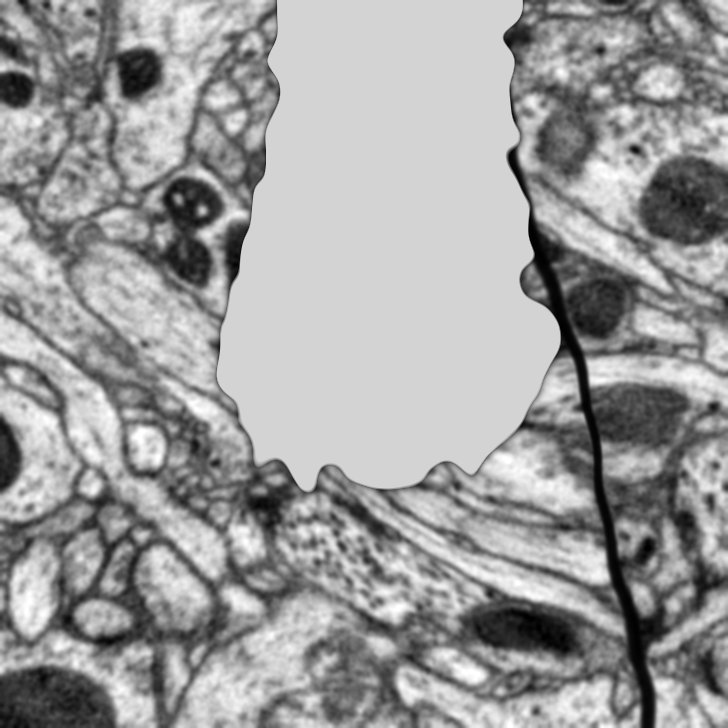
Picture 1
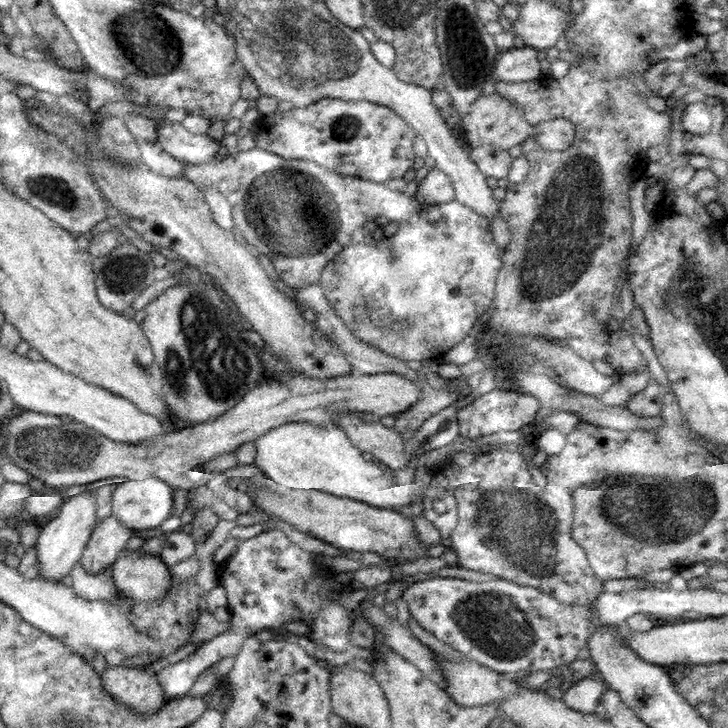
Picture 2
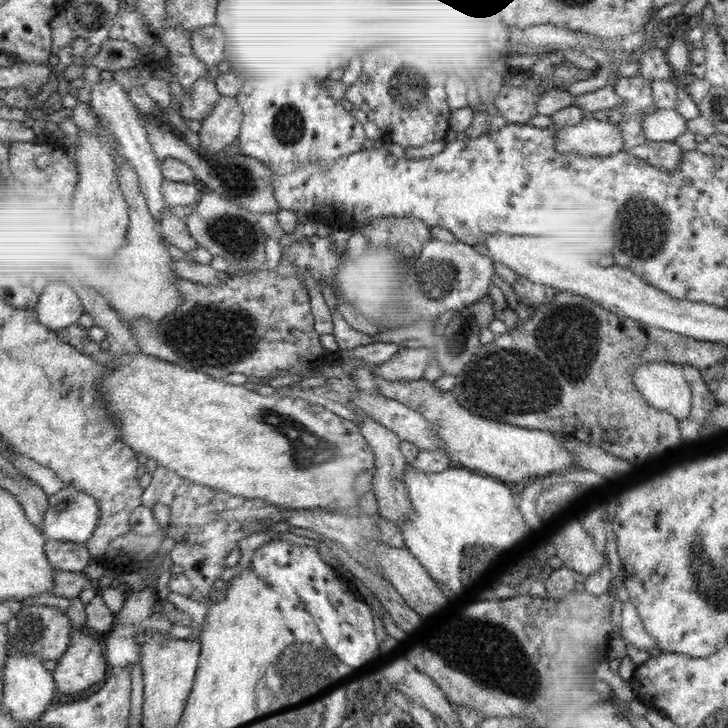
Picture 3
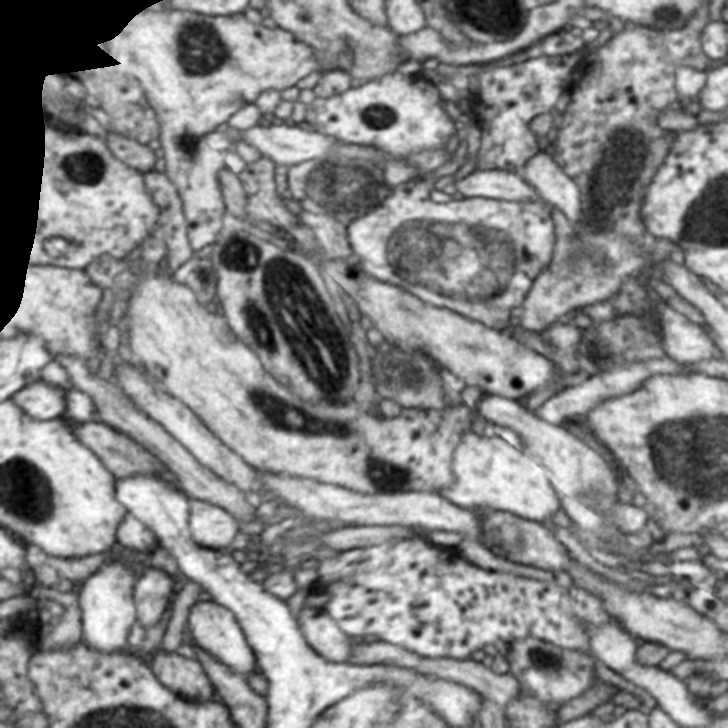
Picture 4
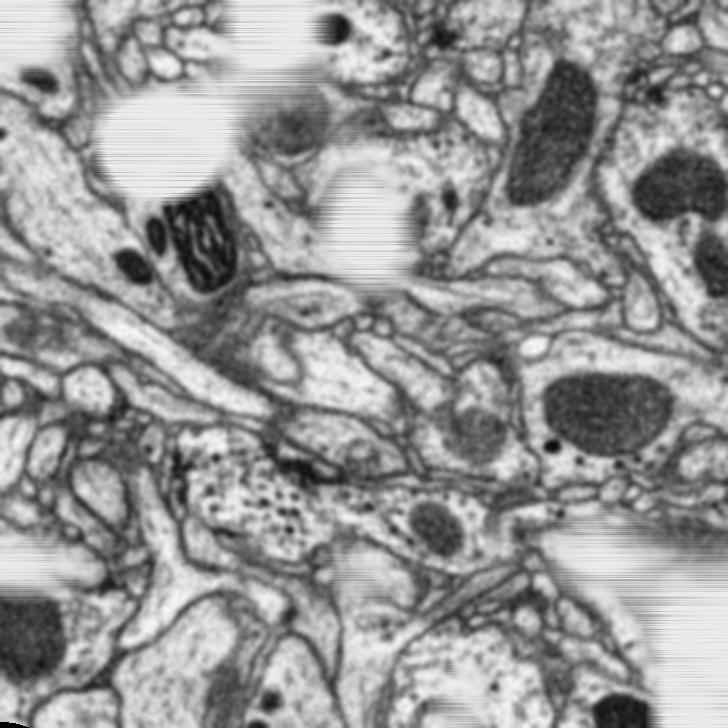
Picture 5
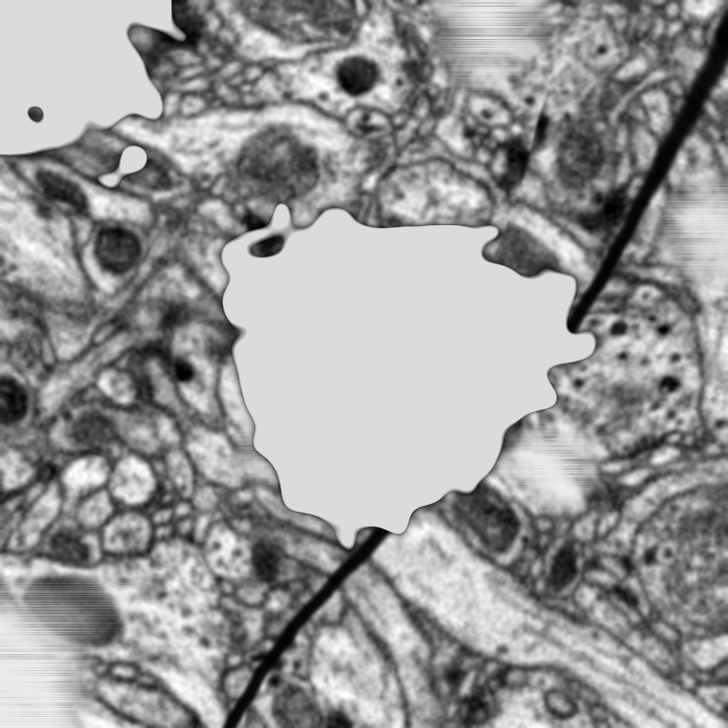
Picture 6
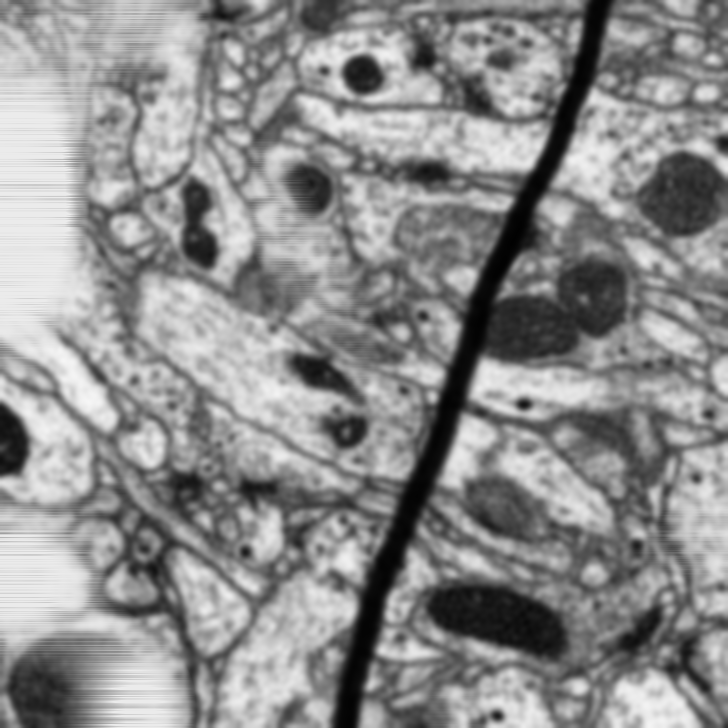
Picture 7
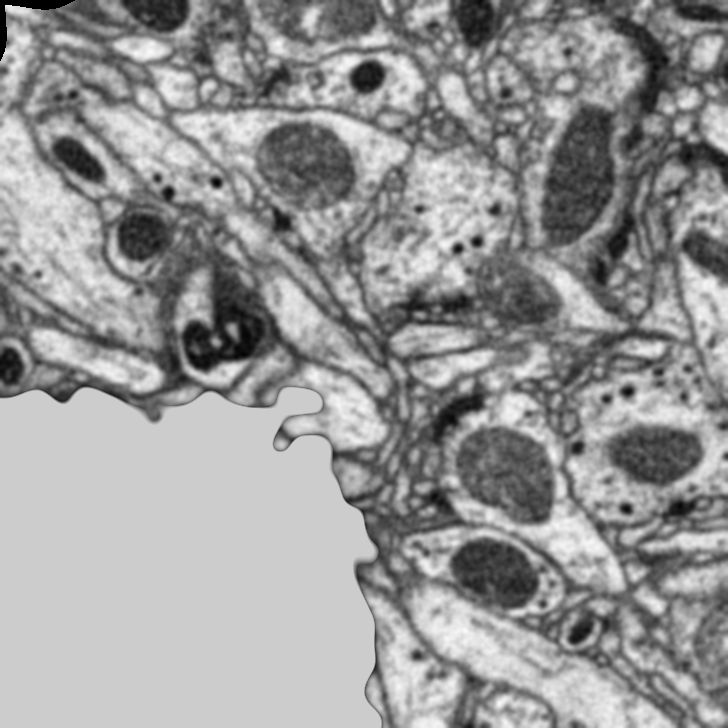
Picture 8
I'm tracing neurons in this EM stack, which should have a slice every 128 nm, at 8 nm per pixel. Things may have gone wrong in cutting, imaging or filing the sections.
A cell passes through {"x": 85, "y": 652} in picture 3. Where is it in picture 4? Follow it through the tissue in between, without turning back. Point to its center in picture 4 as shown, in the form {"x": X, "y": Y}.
{"x": 185, "y": 678}

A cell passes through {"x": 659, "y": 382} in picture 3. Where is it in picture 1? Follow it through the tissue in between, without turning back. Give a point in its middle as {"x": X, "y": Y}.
{"x": 649, "y": 322}

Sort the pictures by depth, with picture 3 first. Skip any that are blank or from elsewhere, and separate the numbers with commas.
3, 7, 1, 4, 5, 2, 8, 6

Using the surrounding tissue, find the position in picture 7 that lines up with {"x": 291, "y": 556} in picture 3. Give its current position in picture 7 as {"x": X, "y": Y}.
{"x": 350, "y": 529}

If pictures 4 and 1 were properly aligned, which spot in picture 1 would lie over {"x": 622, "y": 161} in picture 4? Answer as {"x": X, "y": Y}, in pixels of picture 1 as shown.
{"x": 568, "y": 145}

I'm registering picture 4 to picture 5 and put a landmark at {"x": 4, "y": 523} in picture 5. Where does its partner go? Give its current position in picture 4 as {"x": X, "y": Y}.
{"x": 113, "y": 651}

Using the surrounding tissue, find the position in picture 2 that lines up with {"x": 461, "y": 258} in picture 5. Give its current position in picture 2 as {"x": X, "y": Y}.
{"x": 475, "y": 353}

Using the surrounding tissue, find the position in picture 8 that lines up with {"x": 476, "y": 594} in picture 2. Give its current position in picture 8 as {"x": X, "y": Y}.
{"x": 472, "y": 542}

